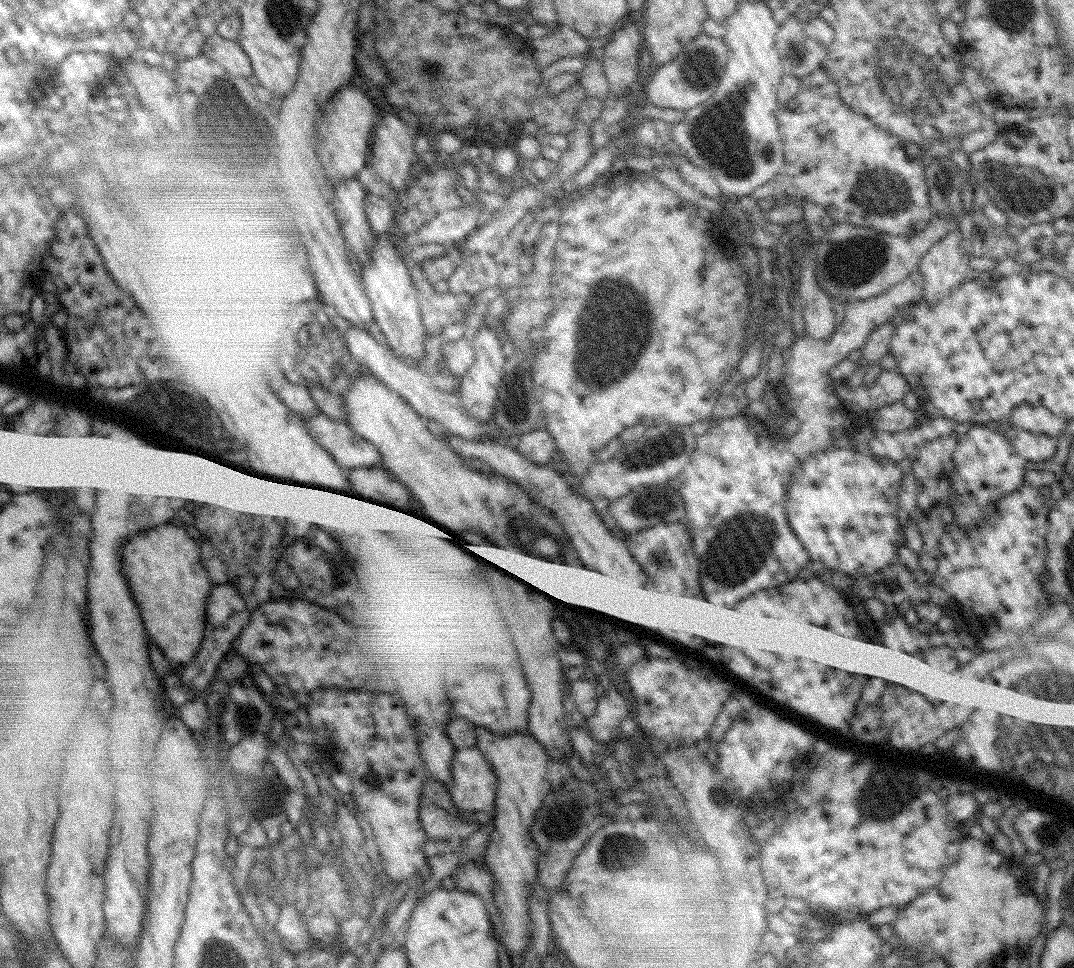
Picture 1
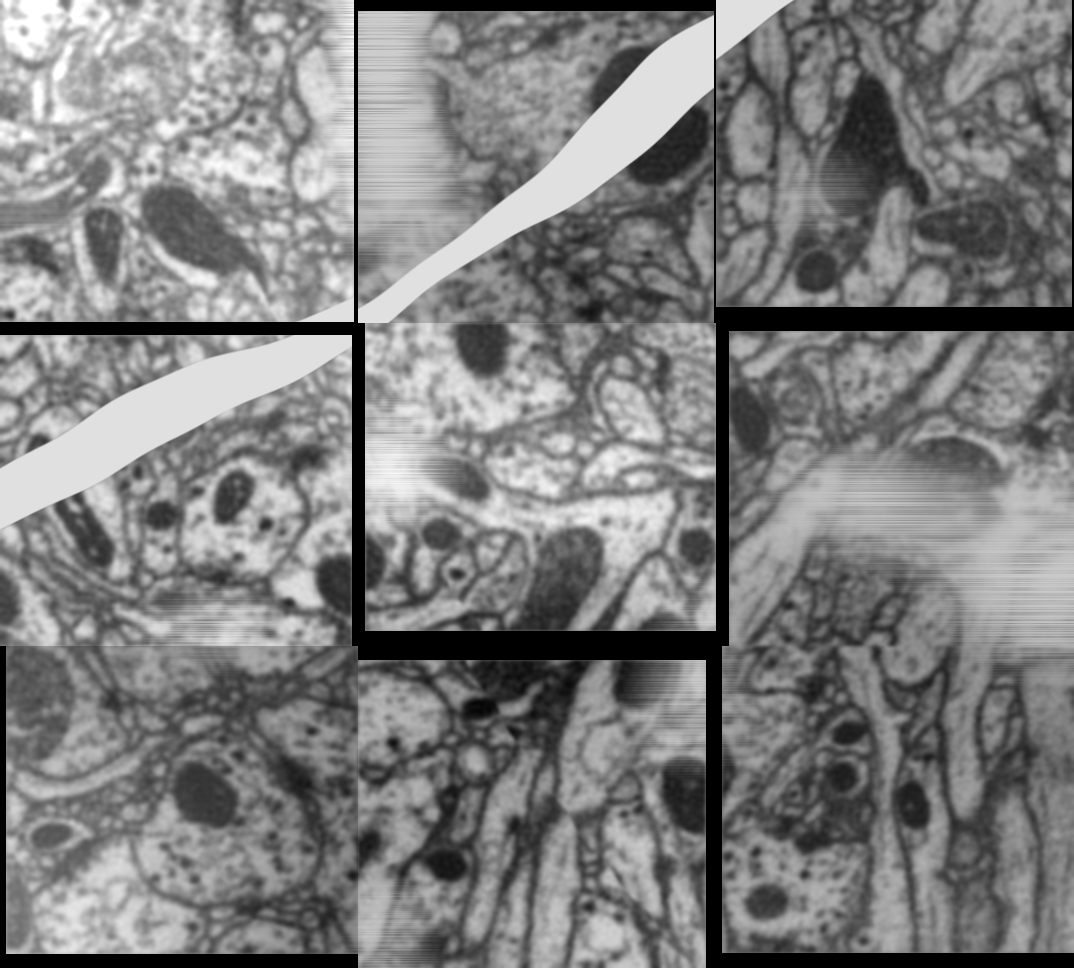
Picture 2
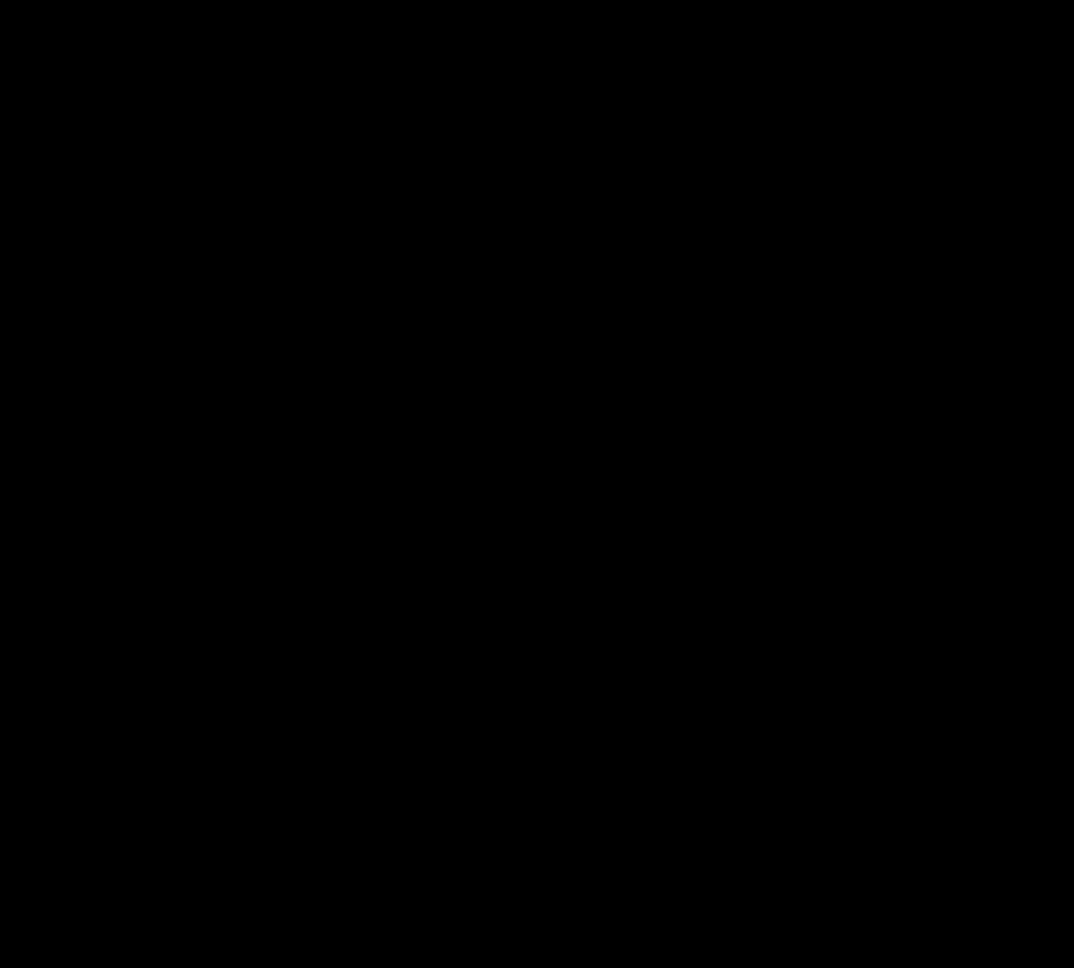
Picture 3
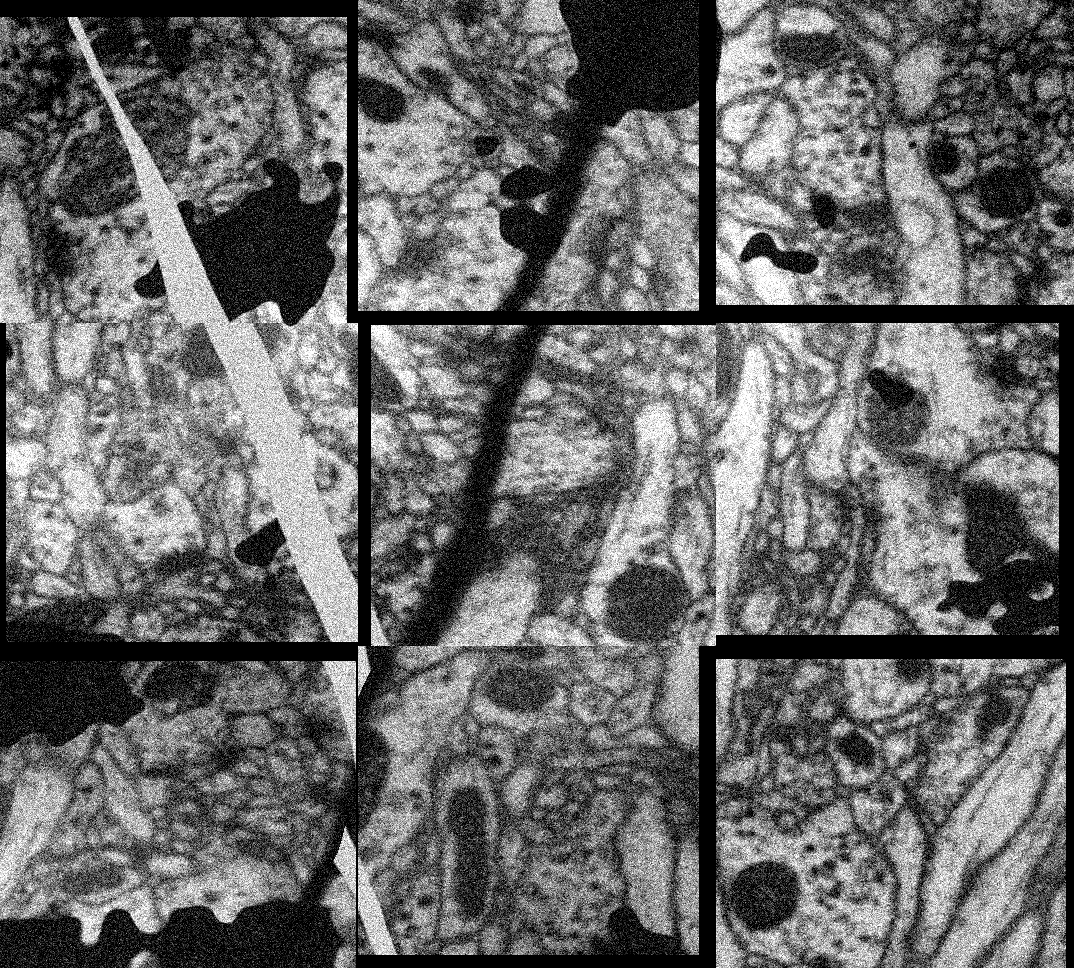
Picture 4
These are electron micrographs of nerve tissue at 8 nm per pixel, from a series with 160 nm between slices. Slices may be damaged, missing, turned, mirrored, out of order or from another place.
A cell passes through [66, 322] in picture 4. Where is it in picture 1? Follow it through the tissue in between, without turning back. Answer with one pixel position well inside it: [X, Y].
[1029, 418]

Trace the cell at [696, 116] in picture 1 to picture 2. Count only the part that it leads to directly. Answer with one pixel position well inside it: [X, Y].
[315, 166]

